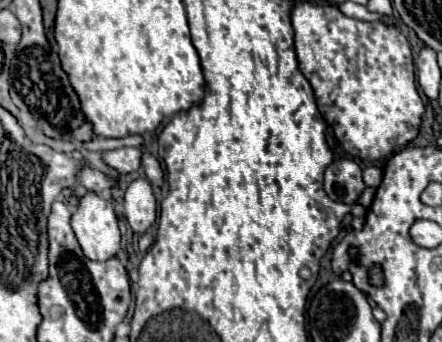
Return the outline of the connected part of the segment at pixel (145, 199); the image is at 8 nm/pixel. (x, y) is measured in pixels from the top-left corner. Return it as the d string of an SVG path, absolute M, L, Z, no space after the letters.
M139 177L129 183L123 197L123 211L135 233L143 233L155 223L157 201L147 179Z

